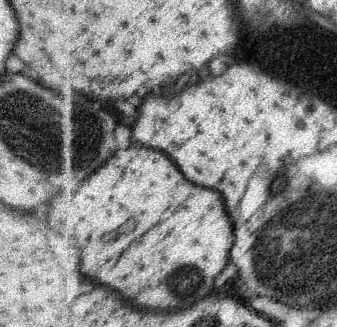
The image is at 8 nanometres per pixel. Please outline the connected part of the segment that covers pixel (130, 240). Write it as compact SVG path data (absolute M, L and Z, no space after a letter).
M138 144L128 150L118 150L118 154L102 170L98 170L98 174L90 176L74 196L56 196L52 200L52 208L48 210L48 226L62 230L62 234L70 234L72 230L72 234L78 236L78 242L82 242L82 250L94 250L94 246L102 248L100 254L94 250L94 256L86 256L90 260L84 262L90 264L82 262L82 270L88 272L92 280L112 286L114 290L128 290L128 294L122 292L126 298L134 300L138 306L154 310L188 308L208 296L214 288L216 276L228 266L230 250L236 242L226 200L222 210L222 192L204 190L202 186L190 182L164 152Z

